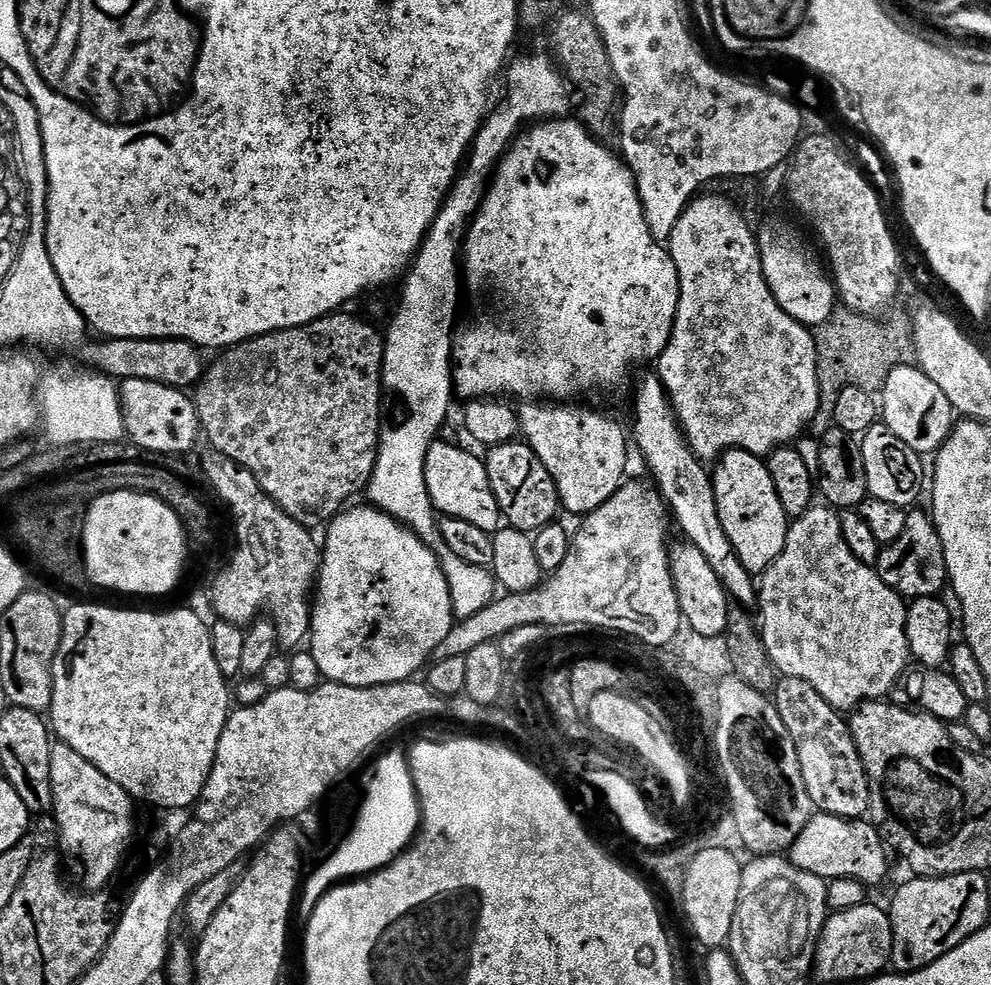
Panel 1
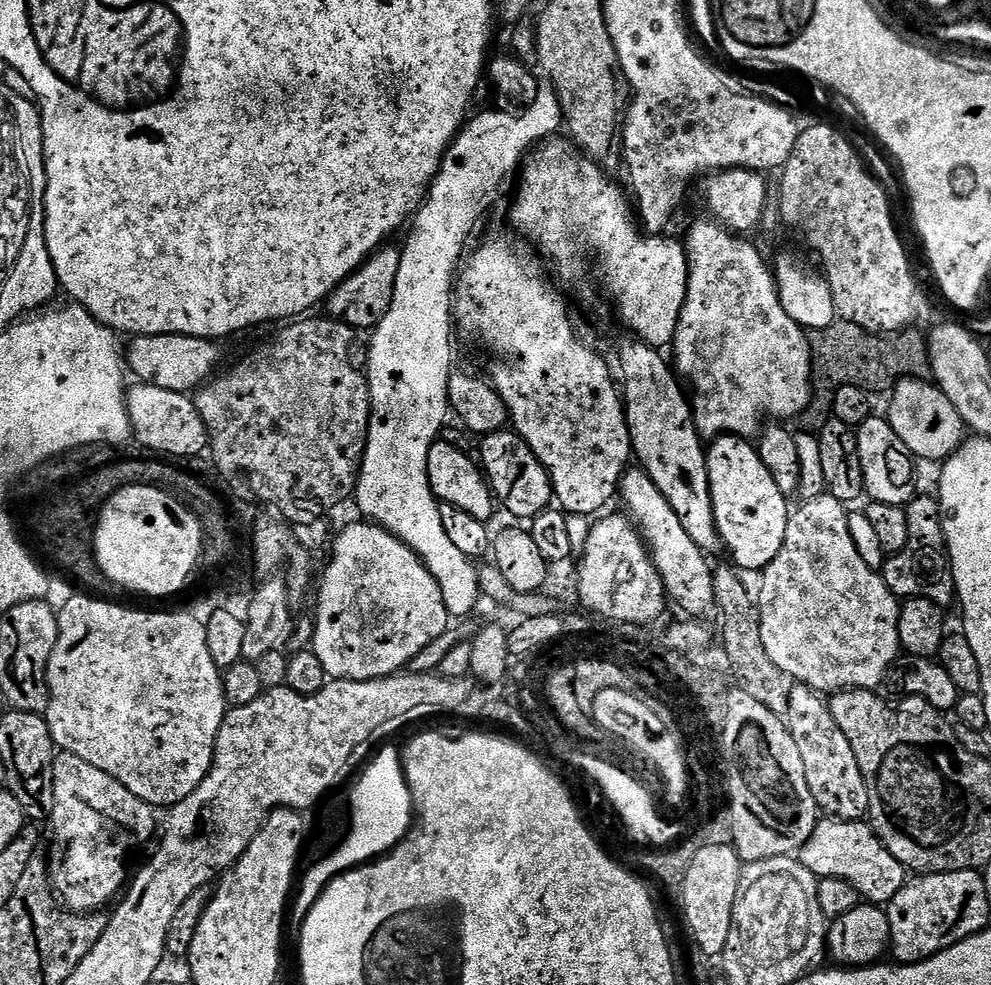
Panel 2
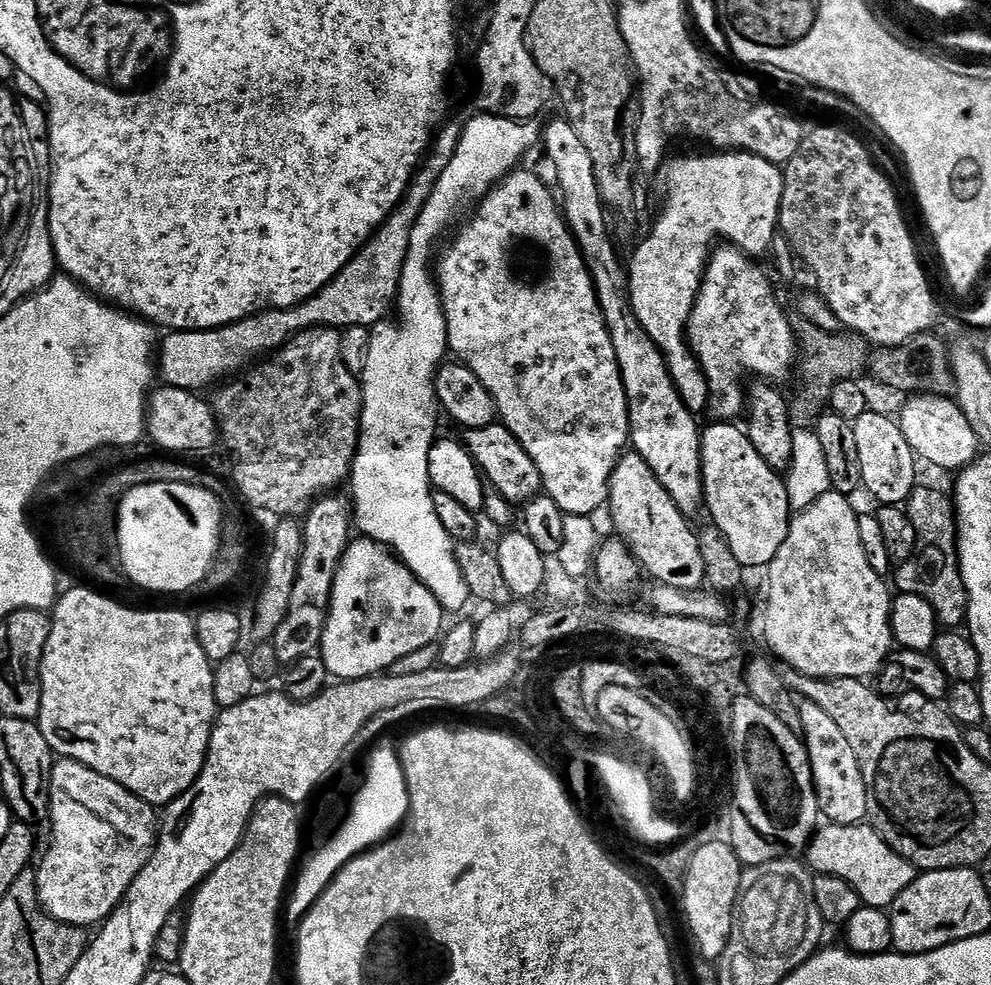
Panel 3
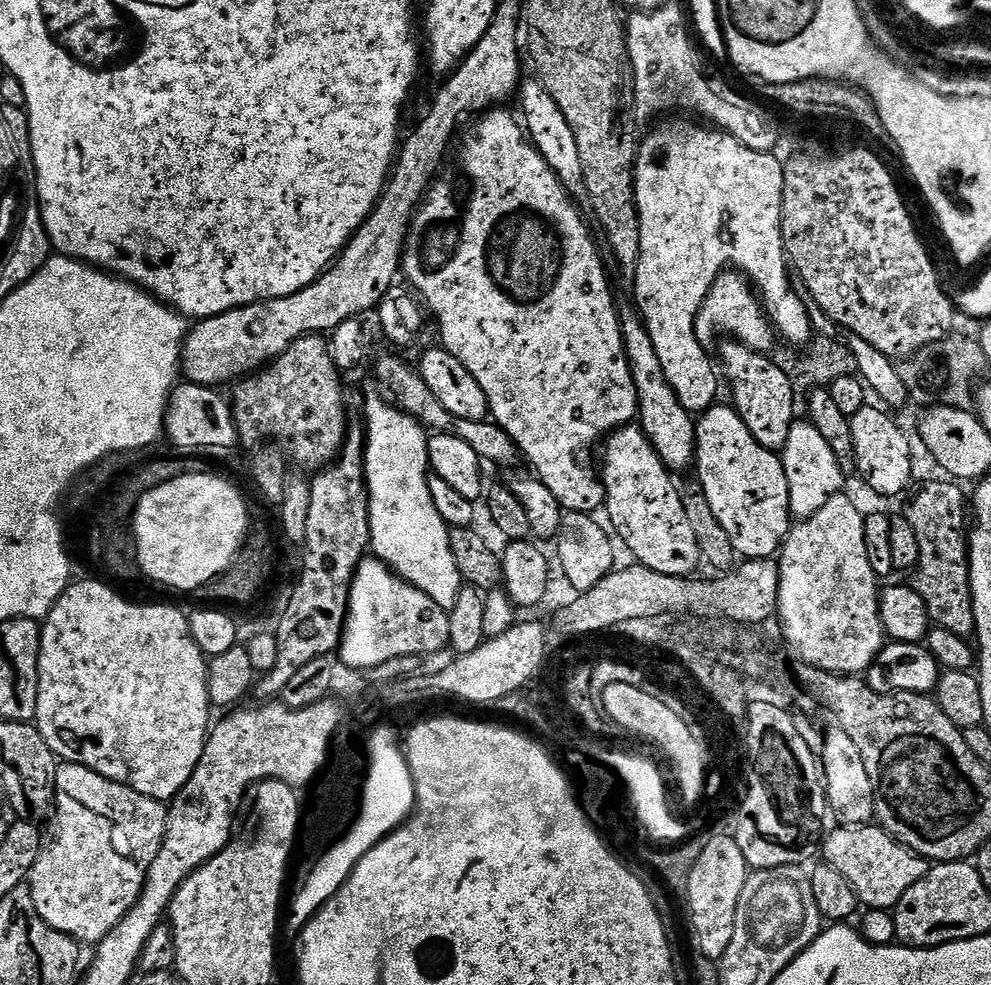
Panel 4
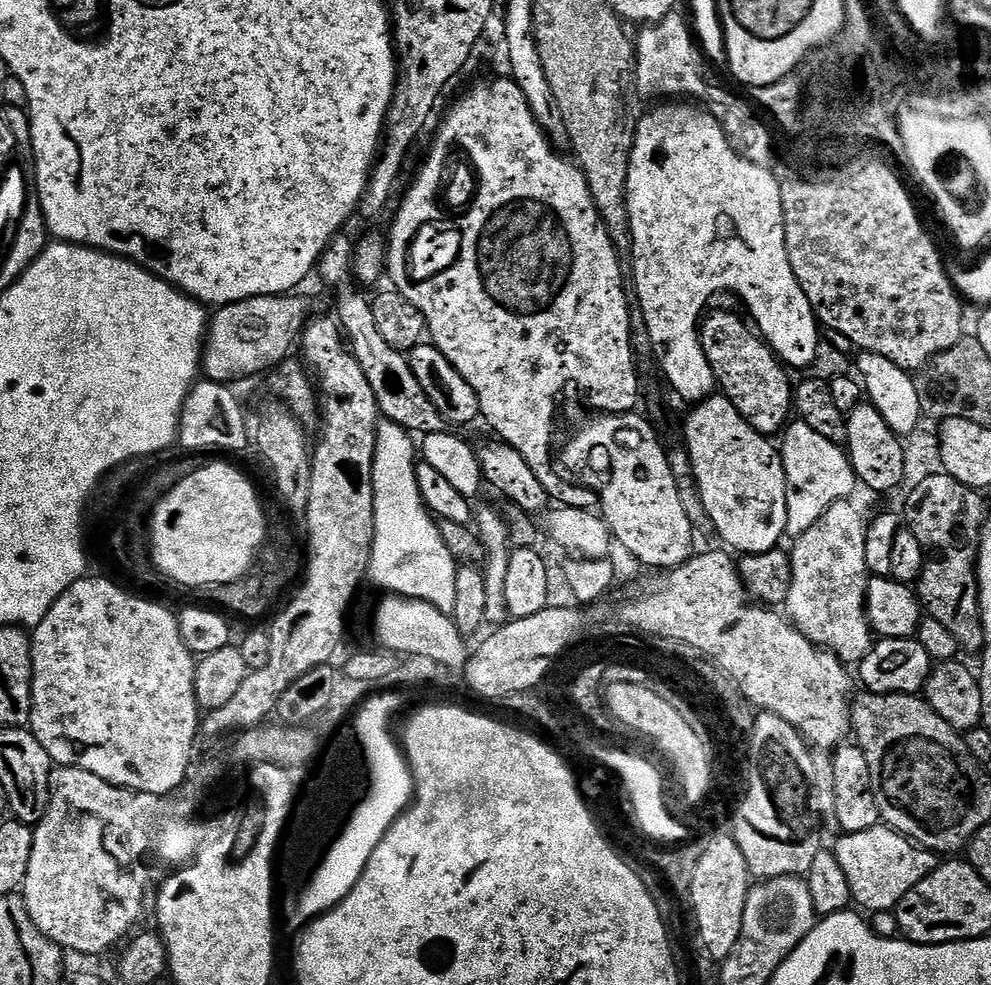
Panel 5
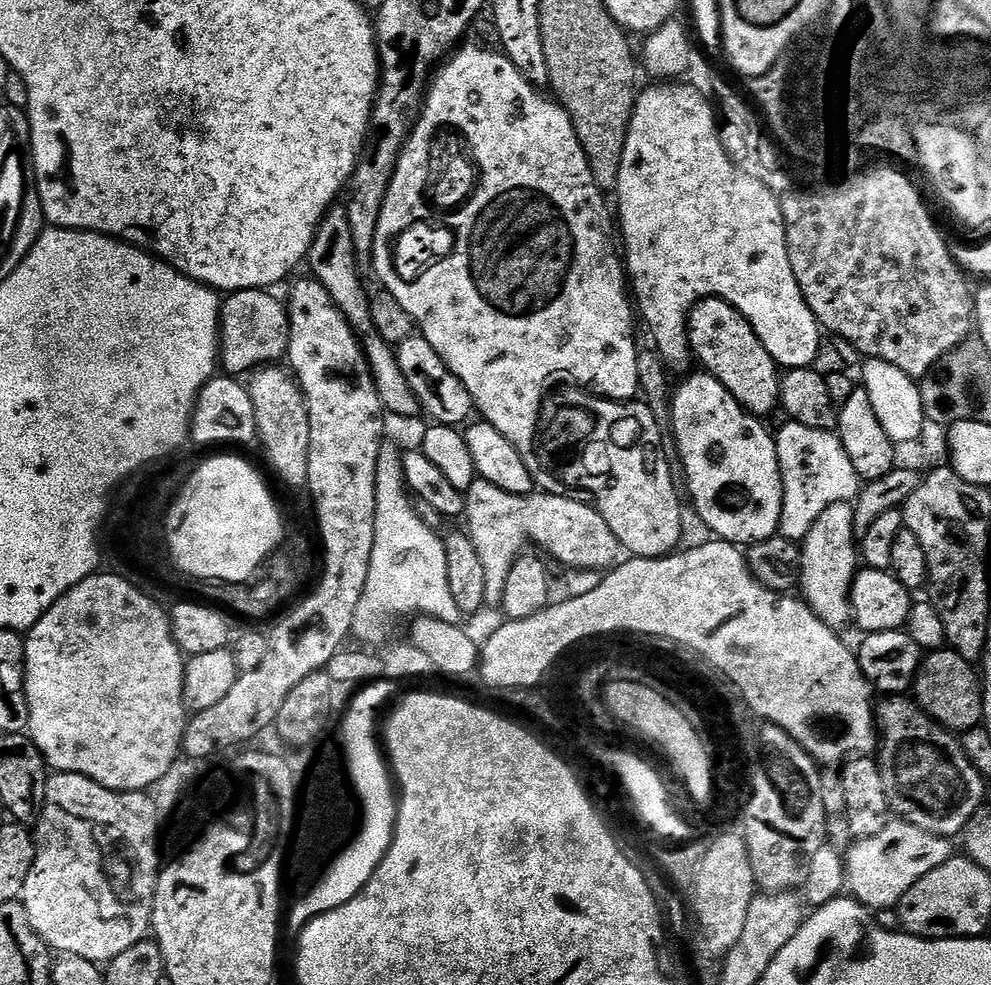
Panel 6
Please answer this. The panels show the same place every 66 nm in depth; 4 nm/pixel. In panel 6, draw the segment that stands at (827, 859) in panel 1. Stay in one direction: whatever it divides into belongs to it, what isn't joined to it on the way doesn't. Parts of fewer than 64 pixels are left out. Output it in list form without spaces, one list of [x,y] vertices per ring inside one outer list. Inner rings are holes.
[[[899,818],[889,819],[882,831],[865,837],[852,849],[847,849],[844,865],[851,899],[869,910],[896,908],[914,882],[926,878],[930,870],[938,870],[938,866],[951,860],[954,855],[954,844],[949,837],[926,834],[926,830],[918,830],[918,826],[907,824]]]

